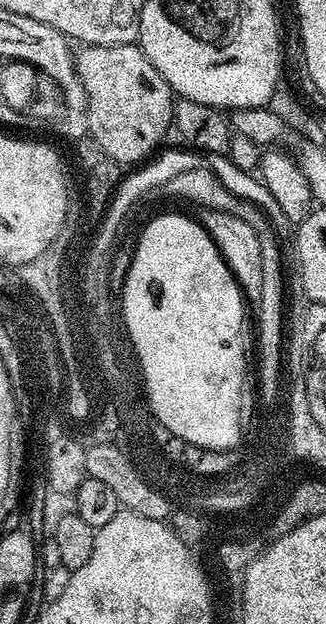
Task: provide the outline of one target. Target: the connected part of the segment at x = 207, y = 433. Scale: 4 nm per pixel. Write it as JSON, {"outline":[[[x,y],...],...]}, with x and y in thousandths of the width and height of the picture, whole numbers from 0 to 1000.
{"outline":[[[500,343],[491,348],[466,348],[463,353],[469,356],[463,369],[445,369],[439,396],[414,412],[414,434],[396,439],[390,470],[396,532],[411,535],[433,569],[445,596],[442,615],[463,614],[463,631],[451,639],[463,644],[469,660],[485,660],[497,676],[512,676],[515,686],[537,689],[537,697],[577,702],[580,712],[598,715],[620,712],[638,721],[653,721],[663,715],[706,716],[715,699],[739,689],[733,649],[745,644],[745,604],[758,599],[758,554],[745,550],[745,490],[752,490],[745,468],[696,420],[672,407],[647,377],[632,373],[595,348]]]}

